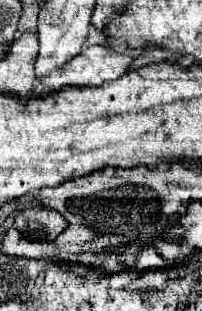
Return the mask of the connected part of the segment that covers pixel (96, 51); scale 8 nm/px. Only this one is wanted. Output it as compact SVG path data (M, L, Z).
M89 46L67 66L51 72L45 78L37 78L35 94L49 94L63 86L99 86L107 80L119 78L133 64L133 50L125 48L117 52L113 46Z

